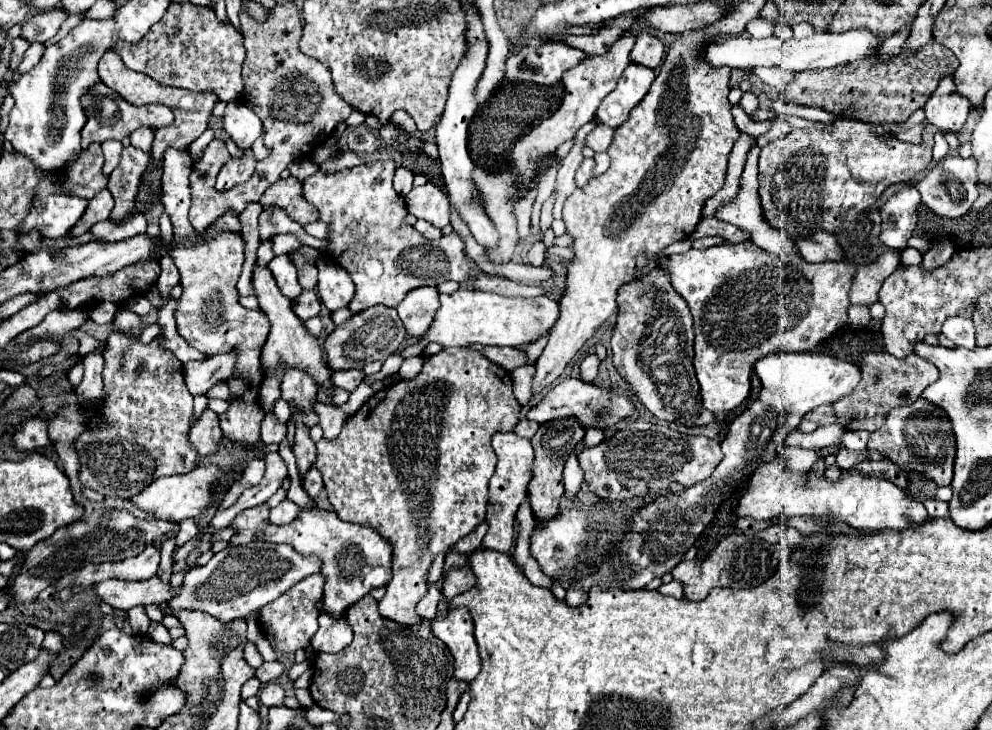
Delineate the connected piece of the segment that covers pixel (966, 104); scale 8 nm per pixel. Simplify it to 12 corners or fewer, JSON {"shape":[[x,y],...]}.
{"shape":[[944,77],[924,105],[926,123],[942,133],[964,127],[970,101]]}

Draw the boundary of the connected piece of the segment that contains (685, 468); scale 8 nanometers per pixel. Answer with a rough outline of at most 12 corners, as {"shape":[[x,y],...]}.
{"shape":[[634,421],[584,449],[600,499],[662,495],[710,477],[720,443]]}

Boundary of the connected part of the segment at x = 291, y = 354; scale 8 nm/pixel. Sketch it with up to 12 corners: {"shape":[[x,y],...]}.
{"shape":[[268,267],[252,269],[254,295],[272,325],[264,369],[298,367],[334,395],[318,337],[294,315]]}

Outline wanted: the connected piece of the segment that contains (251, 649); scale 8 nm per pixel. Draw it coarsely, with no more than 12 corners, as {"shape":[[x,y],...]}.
{"shape":[[248,643],[244,657],[250,667],[262,665],[262,655],[254,643]]}

